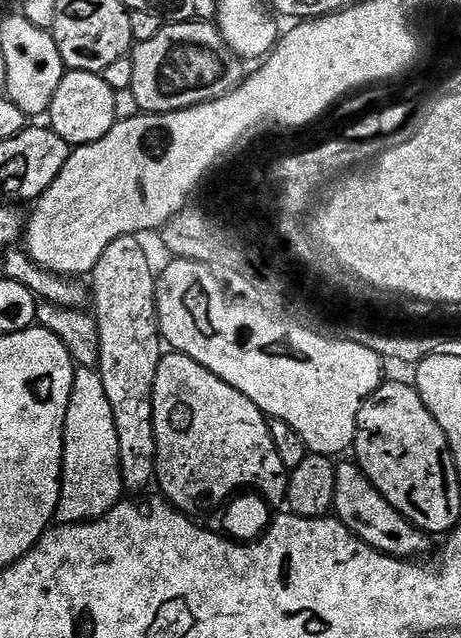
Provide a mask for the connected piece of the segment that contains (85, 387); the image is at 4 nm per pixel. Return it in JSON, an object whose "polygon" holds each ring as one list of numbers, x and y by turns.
{"polygon":[[79,368,73,378,73,394,65,414,63,485,54,523,86,524,89,520,99,520,124,496,117,450,117,422,113,422,113,406,109,406,109,398,105,398,105,382,101,382,96,369]]}

